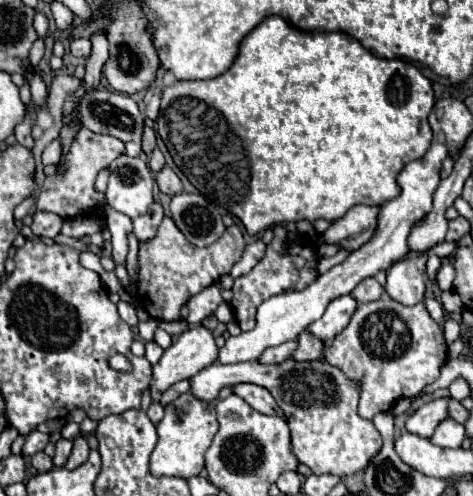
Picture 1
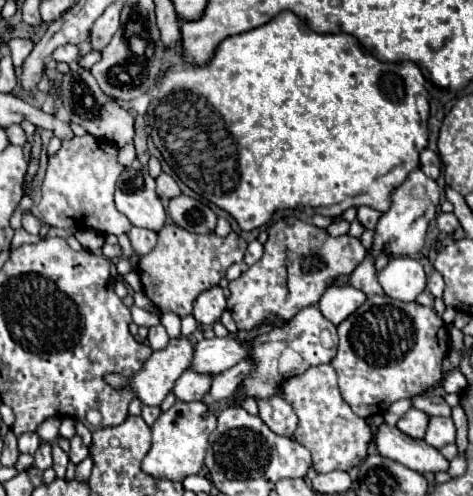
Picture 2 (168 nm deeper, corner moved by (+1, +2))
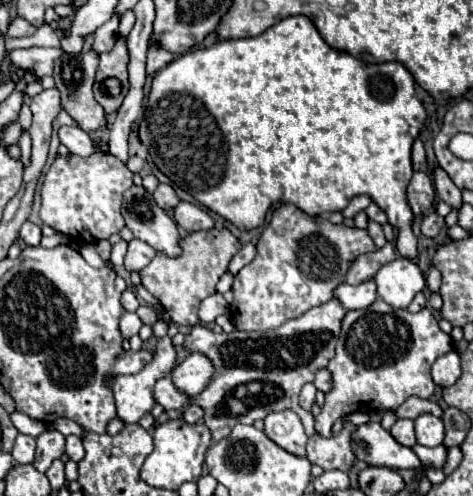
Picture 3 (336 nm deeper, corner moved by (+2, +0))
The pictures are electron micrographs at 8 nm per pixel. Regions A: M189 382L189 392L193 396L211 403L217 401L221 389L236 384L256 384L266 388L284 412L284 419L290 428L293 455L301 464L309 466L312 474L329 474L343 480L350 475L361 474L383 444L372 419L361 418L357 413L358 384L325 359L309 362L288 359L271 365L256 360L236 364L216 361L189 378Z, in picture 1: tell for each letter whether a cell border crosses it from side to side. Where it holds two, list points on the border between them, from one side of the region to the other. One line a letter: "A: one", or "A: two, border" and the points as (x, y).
A: one

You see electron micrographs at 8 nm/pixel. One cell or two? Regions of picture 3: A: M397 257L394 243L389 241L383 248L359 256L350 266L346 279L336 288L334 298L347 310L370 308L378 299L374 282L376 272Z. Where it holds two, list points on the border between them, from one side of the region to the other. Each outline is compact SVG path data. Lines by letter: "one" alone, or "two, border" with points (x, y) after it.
A: two, border (373, 279), (365, 279), (356, 284), (344, 281)

